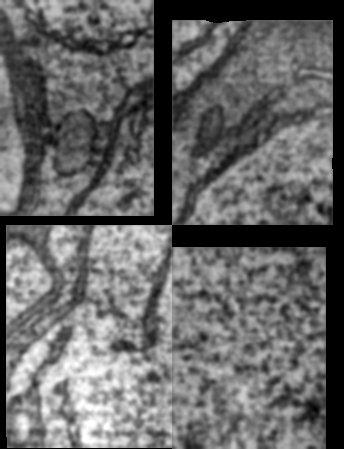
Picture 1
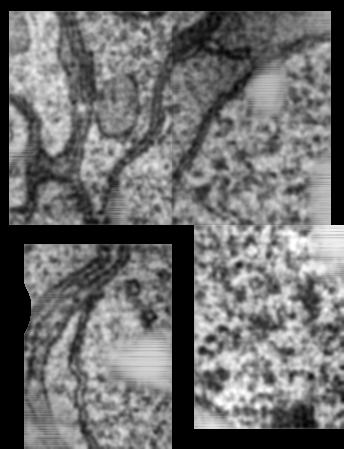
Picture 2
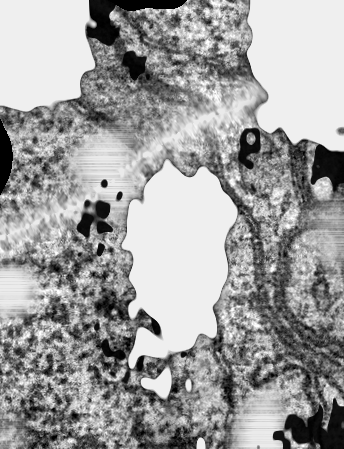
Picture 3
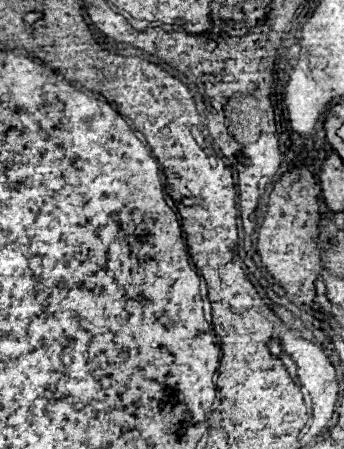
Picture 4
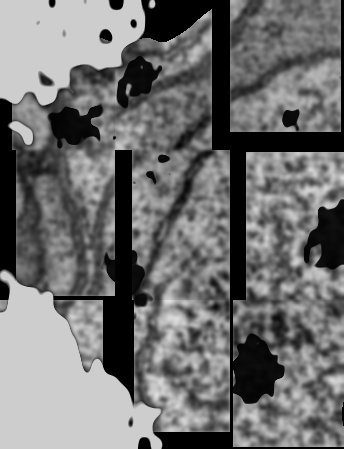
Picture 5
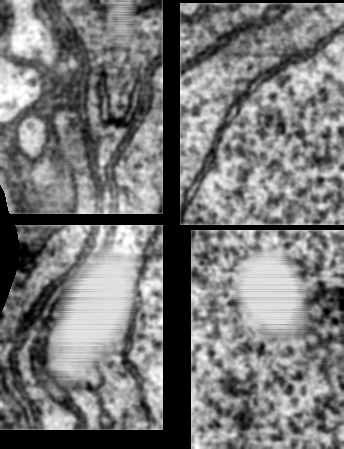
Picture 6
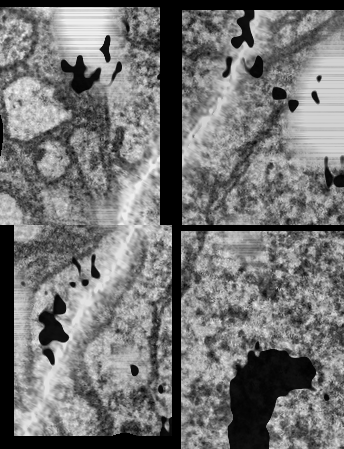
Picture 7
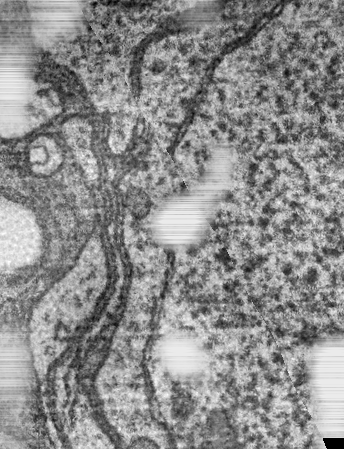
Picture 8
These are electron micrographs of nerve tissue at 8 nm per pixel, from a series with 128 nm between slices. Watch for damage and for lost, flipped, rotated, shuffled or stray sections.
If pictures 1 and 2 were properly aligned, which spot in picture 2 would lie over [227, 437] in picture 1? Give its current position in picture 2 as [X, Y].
[254, 346]

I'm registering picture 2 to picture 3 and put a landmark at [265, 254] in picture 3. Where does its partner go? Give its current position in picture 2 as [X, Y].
[118, 193]

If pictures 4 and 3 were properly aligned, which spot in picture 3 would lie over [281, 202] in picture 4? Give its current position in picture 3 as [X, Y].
[295, 249]

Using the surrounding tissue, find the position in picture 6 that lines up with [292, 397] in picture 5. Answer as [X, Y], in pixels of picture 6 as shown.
[327, 366]

